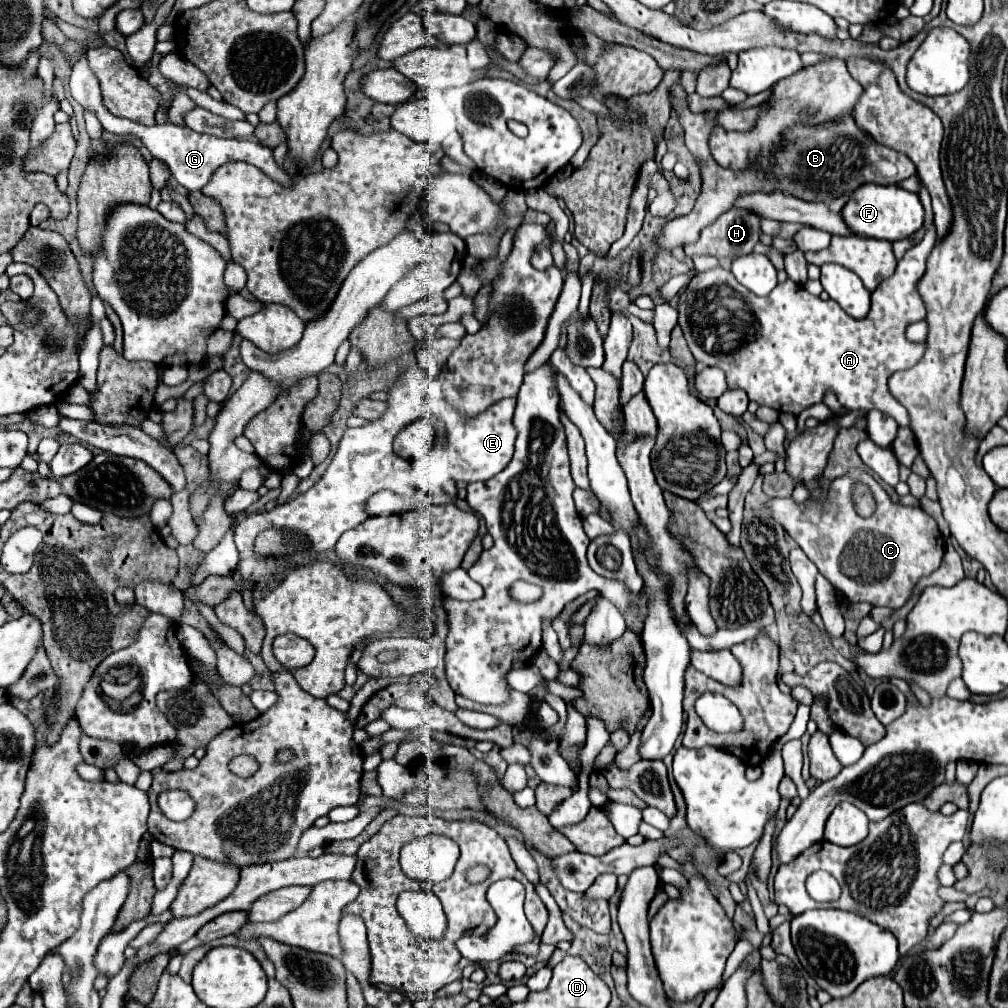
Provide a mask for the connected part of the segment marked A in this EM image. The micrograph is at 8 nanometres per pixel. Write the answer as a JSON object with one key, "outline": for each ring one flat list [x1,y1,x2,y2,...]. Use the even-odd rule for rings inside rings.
{"outline":[[931,208,925,218,927,234,925,238,905,252,899,260,895,274,877,286,871,294,871,310,865,318,855,320,845,310,841,310,835,300,821,300,811,296,803,286,787,280,777,284,777,288,765,296,753,296,745,286,741,286,729,270,713,268,707,272,699,272,687,286,687,290,679,296,679,326,687,338,687,344,697,362,705,366,721,368,727,374,729,388,741,388,747,392,749,400,759,406,769,406,777,412,787,412,799,416,803,410,813,404,823,402,827,392,833,392,843,408,847,410,881,410,895,418,901,426,909,426,907,410,887,392,887,378,897,370,907,370,915,366,923,352,925,344,915,344,905,338,905,328,913,322,925,318,925,306,921,296,915,290,915,284,925,272,925,264,929,252,935,246,935,226]]}

